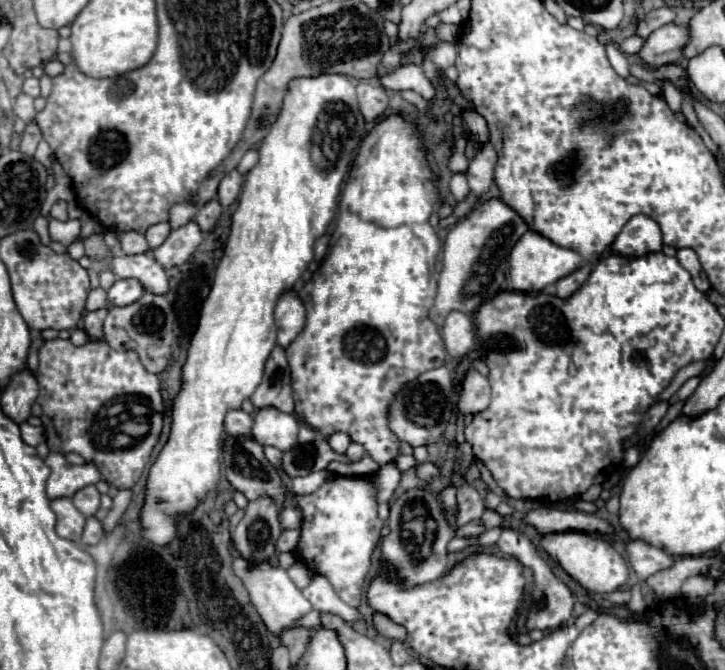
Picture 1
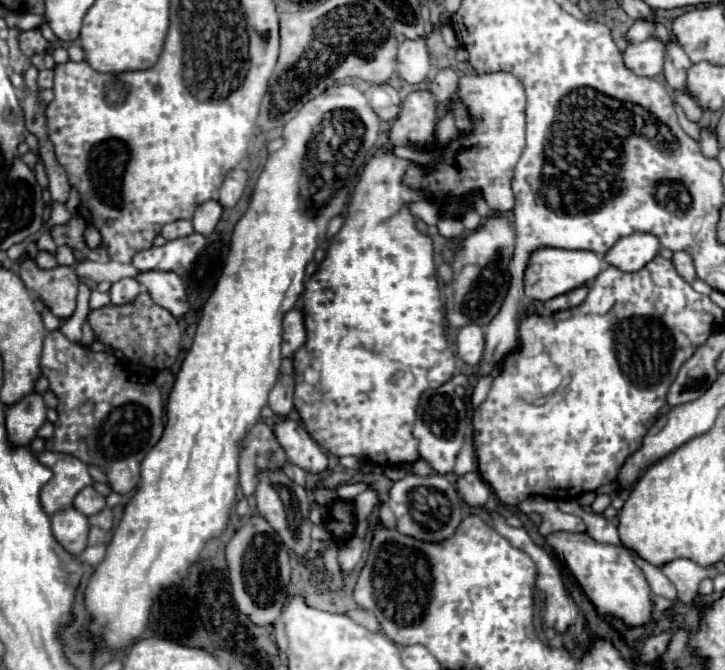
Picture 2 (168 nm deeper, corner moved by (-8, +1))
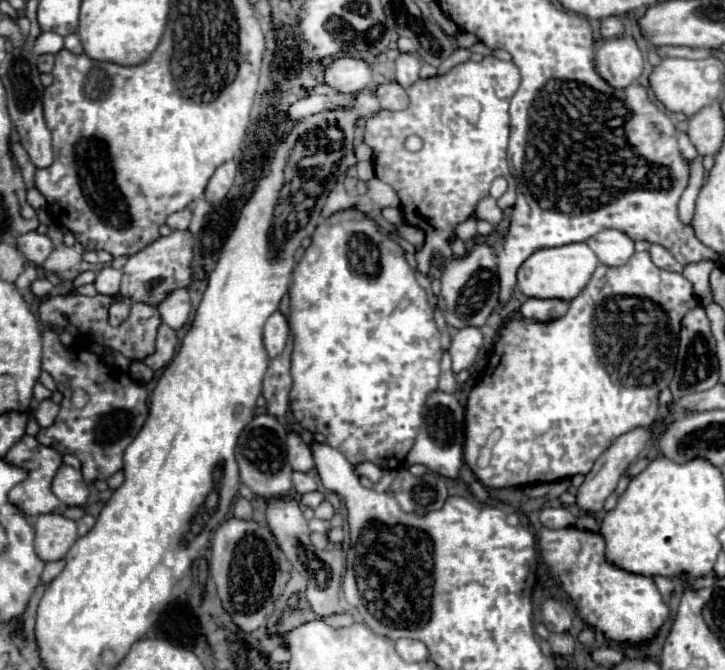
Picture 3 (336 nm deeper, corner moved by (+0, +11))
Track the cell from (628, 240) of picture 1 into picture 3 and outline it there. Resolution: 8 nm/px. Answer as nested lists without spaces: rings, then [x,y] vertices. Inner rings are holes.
[[[605,229],[589,237],[587,245],[603,265],[625,265],[635,253],[635,243],[617,229]]]

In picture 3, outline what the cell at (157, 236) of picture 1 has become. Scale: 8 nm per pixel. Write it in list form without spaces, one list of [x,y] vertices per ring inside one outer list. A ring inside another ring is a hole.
[[[185,207],[183,211],[177,211],[177,213],[173,213],[173,215],[169,215],[167,217],[167,225],[171,227],[171,229],[187,229],[189,227],[189,223],[191,223],[191,207]]]

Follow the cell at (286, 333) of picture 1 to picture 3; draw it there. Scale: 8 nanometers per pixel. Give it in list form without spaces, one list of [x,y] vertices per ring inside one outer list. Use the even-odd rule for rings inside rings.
[[[275,311],[267,319],[265,329],[263,329],[263,345],[267,349],[269,359],[277,357],[277,353],[281,353],[285,343],[287,343],[287,321],[279,311]]]

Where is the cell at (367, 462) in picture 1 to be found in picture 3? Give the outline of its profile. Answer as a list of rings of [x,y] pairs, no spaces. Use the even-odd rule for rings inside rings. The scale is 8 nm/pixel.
[[[289,433],[289,437],[287,437],[287,459],[289,459],[293,471],[307,473],[315,467],[309,445],[297,433]]]

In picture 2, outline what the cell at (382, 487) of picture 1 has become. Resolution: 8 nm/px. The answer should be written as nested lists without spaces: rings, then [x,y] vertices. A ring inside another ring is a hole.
[[[367,489],[361,495],[357,495],[357,499],[355,499],[355,515],[357,515],[357,521],[359,523],[365,521],[377,505],[379,505],[379,493],[375,489]]]

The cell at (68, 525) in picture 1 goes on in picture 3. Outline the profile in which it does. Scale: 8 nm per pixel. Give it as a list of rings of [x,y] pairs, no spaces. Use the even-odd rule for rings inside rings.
[[[47,513],[35,519],[35,549],[37,555],[49,563],[65,557],[69,547],[77,541],[77,523],[61,513]]]

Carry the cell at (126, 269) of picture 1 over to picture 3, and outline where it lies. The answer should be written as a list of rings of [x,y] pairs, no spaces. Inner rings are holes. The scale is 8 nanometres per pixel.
[[[177,289],[173,291],[161,305],[159,305],[159,313],[165,325],[169,325],[171,329],[181,329],[191,313],[191,303],[189,303],[189,293],[187,289]]]

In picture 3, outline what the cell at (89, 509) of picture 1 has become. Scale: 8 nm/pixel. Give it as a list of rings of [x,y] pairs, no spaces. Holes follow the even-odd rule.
[[[61,465],[61,469],[57,469],[57,477],[53,479],[53,493],[67,507],[85,505],[85,501],[89,497],[89,487],[85,485],[85,481],[77,469],[73,469],[69,465]]]

